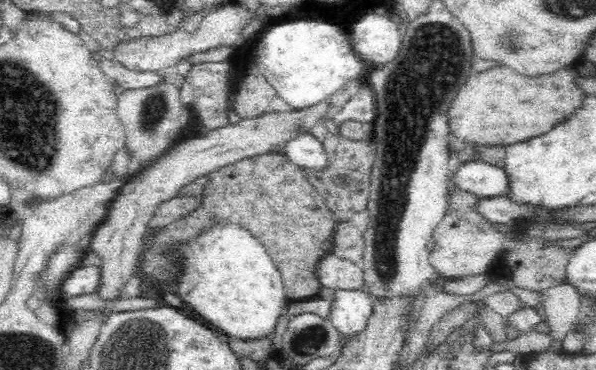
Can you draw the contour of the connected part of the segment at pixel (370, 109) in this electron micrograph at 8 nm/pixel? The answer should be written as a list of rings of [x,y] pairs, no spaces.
[[[362,85],[359,91],[341,108],[341,111],[334,117],[339,125],[342,120],[352,118],[369,127],[376,118],[377,104],[375,103],[375,92],[369,85]]]

